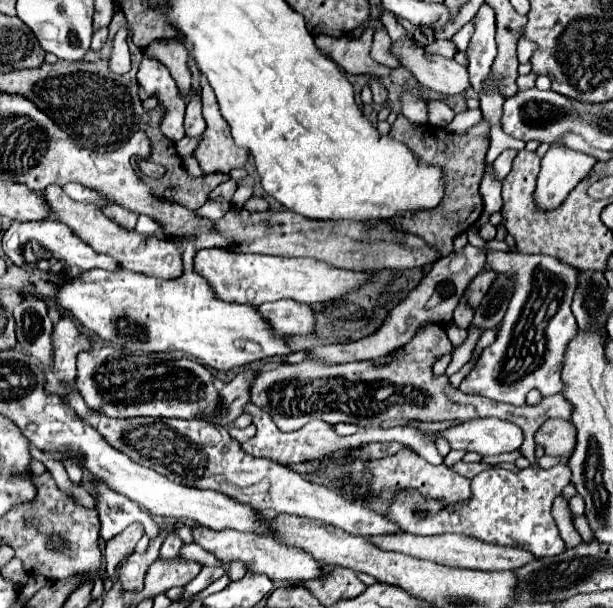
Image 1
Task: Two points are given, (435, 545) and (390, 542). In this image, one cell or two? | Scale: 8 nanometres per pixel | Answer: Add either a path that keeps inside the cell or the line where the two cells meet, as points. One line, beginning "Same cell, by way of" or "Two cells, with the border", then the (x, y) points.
Same cell, by way of (413, 544)

